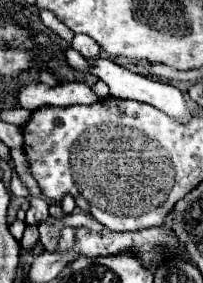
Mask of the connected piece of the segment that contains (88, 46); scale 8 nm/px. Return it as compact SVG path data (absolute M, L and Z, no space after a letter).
M76 35L72 39L72 49L76 49L84 59L94 59L100 53L100 47L88 35Z

